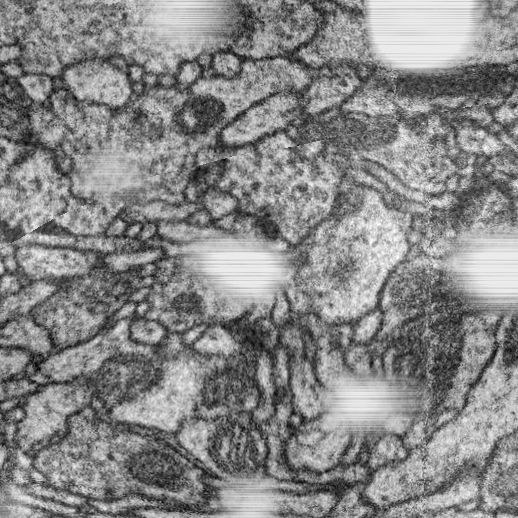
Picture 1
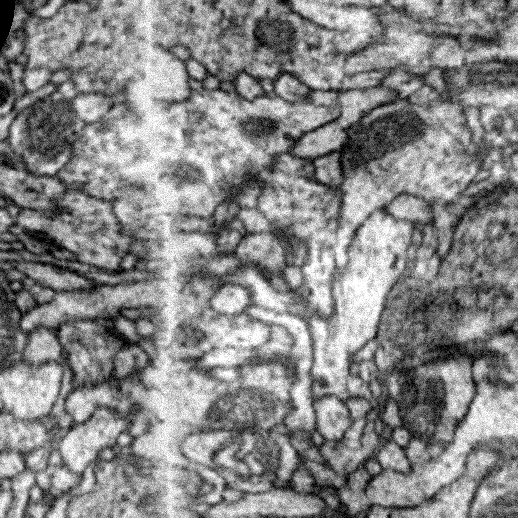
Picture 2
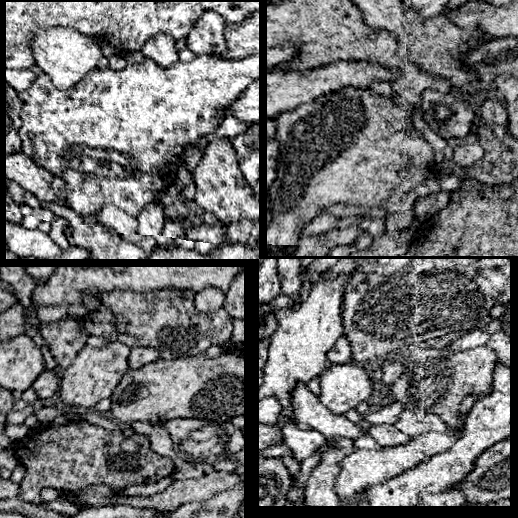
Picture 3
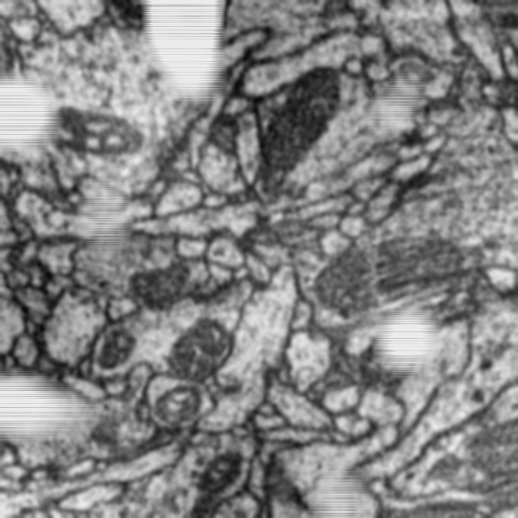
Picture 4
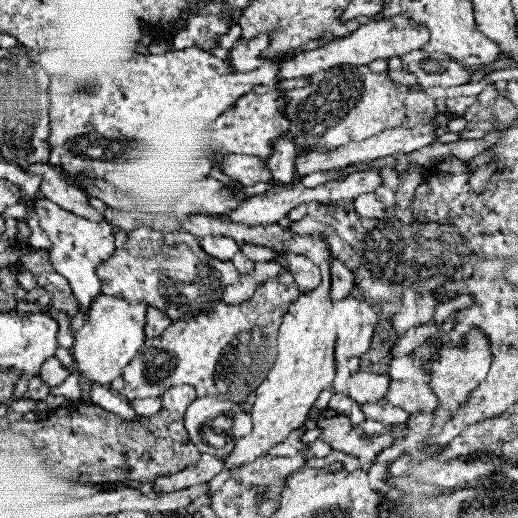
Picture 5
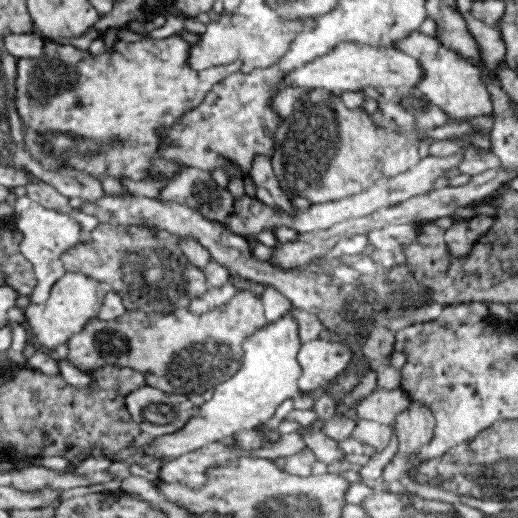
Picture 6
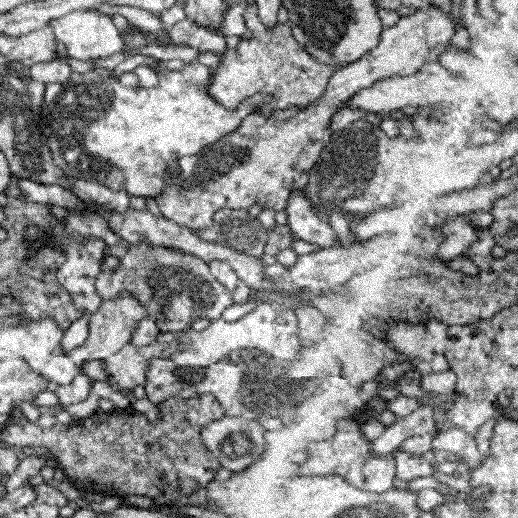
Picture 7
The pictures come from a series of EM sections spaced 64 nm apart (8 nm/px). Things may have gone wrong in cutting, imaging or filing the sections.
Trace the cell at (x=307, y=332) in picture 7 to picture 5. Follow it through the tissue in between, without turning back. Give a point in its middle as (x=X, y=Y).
(x=307, y=276)

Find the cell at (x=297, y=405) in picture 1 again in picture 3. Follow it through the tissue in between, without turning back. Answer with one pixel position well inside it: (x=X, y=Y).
(x=309, y=411)

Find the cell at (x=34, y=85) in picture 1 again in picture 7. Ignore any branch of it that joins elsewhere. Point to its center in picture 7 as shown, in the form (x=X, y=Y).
(x=55, y=72)

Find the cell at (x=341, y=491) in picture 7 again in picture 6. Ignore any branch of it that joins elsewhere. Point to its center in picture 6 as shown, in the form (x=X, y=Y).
(x=266, y=500)

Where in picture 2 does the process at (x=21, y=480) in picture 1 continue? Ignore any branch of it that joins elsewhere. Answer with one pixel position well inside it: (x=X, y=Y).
(x=38, y=511)

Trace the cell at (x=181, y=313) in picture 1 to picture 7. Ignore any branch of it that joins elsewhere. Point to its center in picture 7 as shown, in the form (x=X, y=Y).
(x=175, y=287)

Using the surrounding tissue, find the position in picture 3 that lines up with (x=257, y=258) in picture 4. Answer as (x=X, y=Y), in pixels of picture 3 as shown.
(x=289, y=285)

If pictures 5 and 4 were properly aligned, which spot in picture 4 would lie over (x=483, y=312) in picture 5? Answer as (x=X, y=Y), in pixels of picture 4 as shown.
(x=467, y=312)

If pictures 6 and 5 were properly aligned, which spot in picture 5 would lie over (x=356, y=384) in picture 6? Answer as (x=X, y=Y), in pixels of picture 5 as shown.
(x=390, y=346)

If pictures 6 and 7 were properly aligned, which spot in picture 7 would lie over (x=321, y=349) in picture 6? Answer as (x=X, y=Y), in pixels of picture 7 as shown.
(x=367, y=348)

